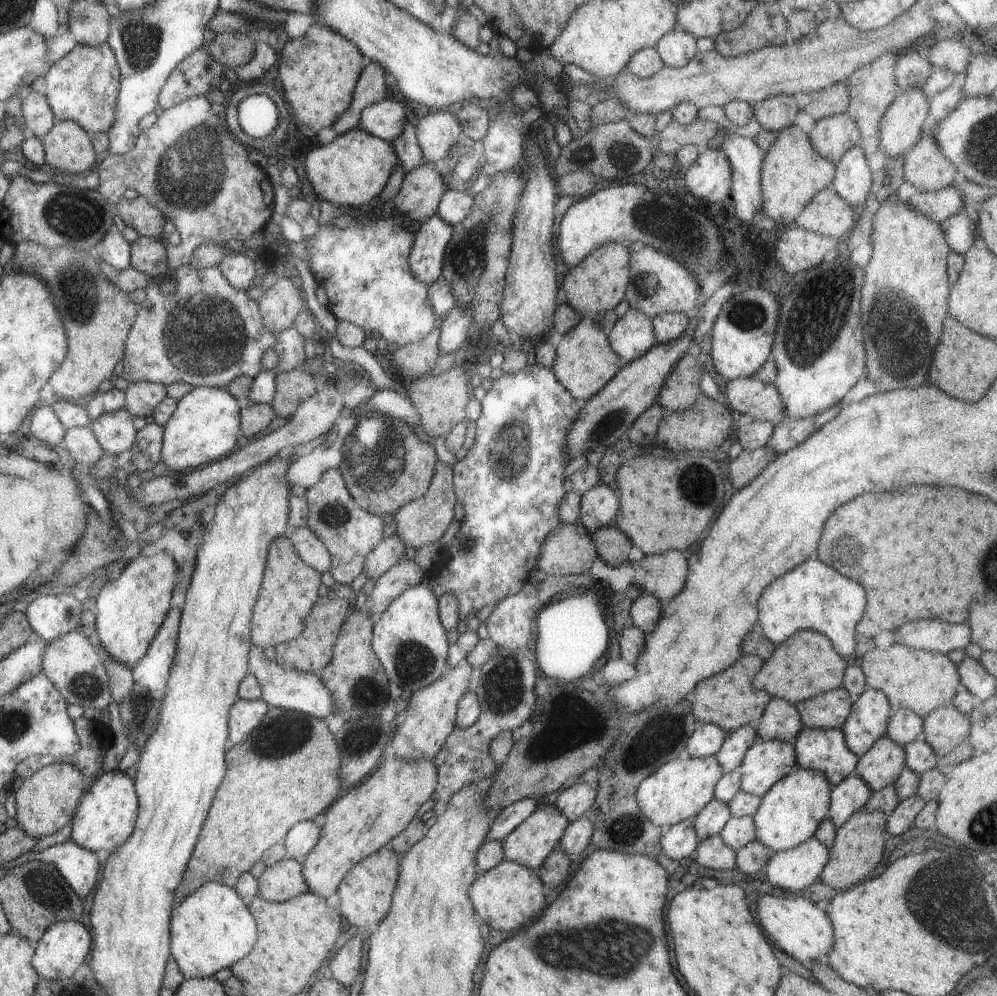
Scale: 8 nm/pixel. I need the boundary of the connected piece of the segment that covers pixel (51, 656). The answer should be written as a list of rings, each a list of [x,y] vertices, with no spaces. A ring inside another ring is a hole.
[[[74,630],[51,640],[44,652],[42,671],[68,704],[79,704],[85,709],[91,707],[102,711],[108,708],[112,700],[104,657],[88,637]]]

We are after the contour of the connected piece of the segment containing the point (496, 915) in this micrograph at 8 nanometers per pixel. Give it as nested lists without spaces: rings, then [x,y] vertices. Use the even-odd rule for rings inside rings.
[[[486,839],[476,851],[475,864],[479,876],[470,887],[469,897],[478,920],[484,924],[496,930],[512,932],[532,923],[545,909],[544,897],[547,891],[540,877],[535,870],[506,859],[503,841]]]

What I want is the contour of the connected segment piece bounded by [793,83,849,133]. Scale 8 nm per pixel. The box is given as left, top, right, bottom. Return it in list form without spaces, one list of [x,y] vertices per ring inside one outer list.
[[[834,83],[807,94],[809,102],[797,112],[793,124],[807,133],[818,120],[846,112],[849,103],[848,90],[844,83]]]

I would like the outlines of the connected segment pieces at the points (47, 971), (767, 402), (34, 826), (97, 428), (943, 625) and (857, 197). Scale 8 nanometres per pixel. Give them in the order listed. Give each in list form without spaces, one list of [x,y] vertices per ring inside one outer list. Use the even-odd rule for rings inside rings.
[[[56,921],[46,929],[42,938],[34,946],[35,953],[31,958],[32,968],[42,979],[69,980],[90,954],[90,946],[92,946],[92,936],[82,922]]]
[[[738,377],[726,382],[727,405],[742,415],[750,414],[757,421],[779,423],[785,416],[785,404],[774,384],[756,377]]]
[[[50,760],[41,769],[35,769],[29,777],[24,779],[22,786],[15,793],[18,826],[26,833],[36,837],[50,836],[64,828],[72,820],[74,810],[77,809],[82,793],[86,790],[87,778],[70,763]]]
[[[121,409],[98,415],[88,425],[98,439],[100,446],[110,455],[118,456],[135,444],[137,430],[131,412]]]
[[[918,620],[896,630],[896,643],[917,649],[958,656],[964,653],[970,638],[968,624],[948,624],[942,620]]]
[[[856,146],[845,152],[838,161],[838,170],[830,186],[838,196],[852,204],[852,208],[858,210],[858,206],[866,202],[866,196],[872,186],[872,177],[867,156]]]

